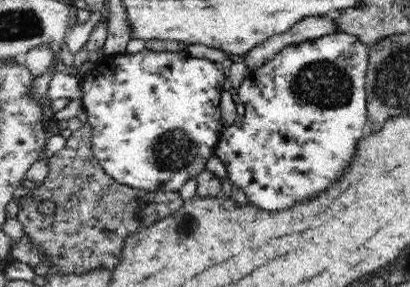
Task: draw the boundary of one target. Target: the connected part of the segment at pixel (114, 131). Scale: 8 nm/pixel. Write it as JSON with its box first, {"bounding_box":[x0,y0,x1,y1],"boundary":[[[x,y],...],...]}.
{"bounding_box":[82,50,226,192],"boundary":[[[142,50],[134,54],[106,55],[96,62],[94,67],[83,78],[82,105],[88,115],[87,122],[92,127],[91,141],[94,156],[99,160],[102,168],[114,180],[120,184],[125,184],[132,188],[147,190],[148,192],[168,191],[179,192],[180,188],[194,178],[199,172],[204,171],[206,162],[215,154],[216,144],[222,132],[222,114],[220,109],[220,99],[223,88],[223,81],[226,80],[222,65],[208,59],[188,56],[185,52],[154,52],[154,50]]]}

